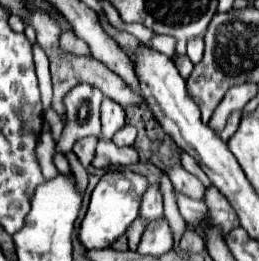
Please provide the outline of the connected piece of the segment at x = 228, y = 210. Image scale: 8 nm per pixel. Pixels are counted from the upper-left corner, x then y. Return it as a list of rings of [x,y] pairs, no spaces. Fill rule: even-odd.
[[[215,186],[207,188],[207,194],[205,194],[205,204],[209,208],[209,214],[205,218],[205,222],[209,220],[213,226],[221,228],[223,234],[231,232],[233,228],[239,226],[239,218],[235,214],[235,210],[231,208],[231,204],[227,202],[227,198],[215,190]]]

